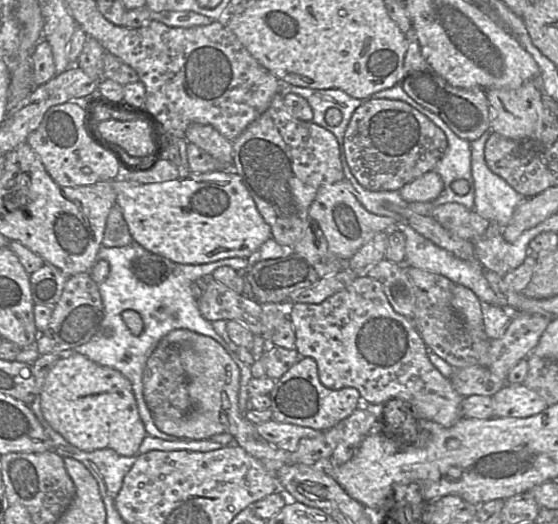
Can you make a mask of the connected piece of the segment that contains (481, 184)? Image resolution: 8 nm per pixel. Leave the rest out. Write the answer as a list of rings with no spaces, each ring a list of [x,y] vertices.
[[[488,129],[480,138],[470,142],[474,211],[505,228],[511,222],[516,208],[527,198],[488,168],[484,148],[492,132]]]

